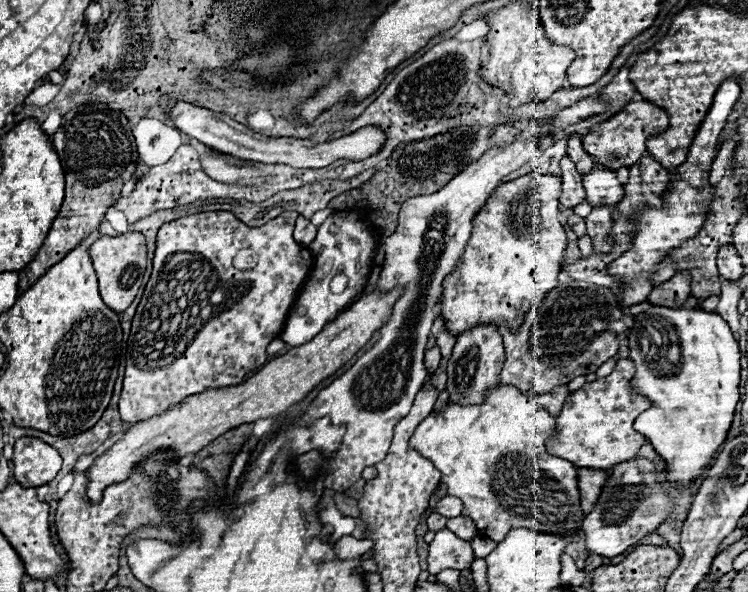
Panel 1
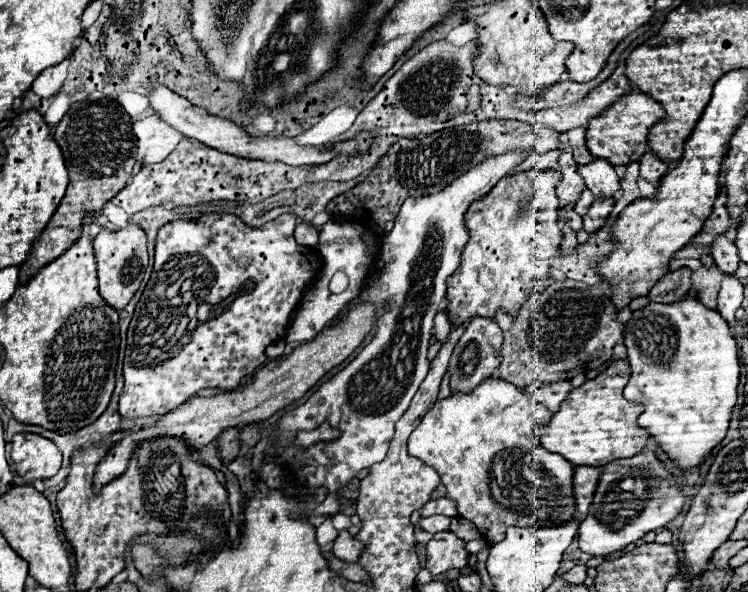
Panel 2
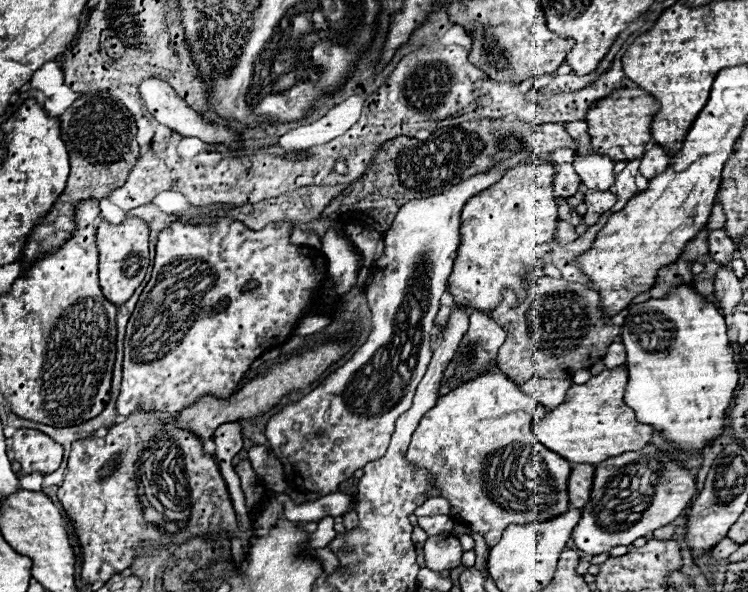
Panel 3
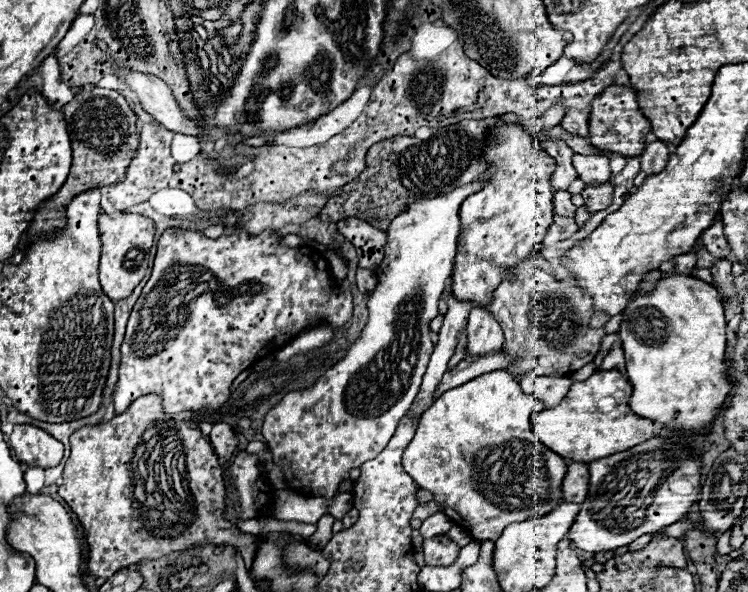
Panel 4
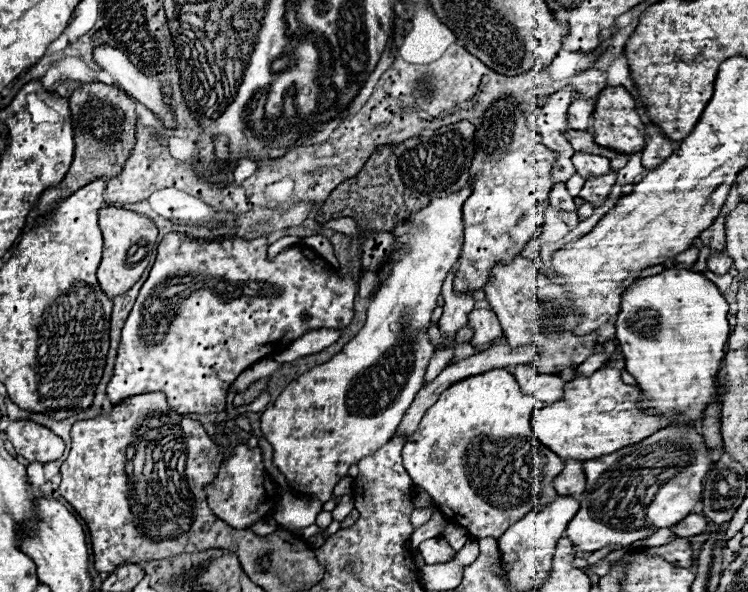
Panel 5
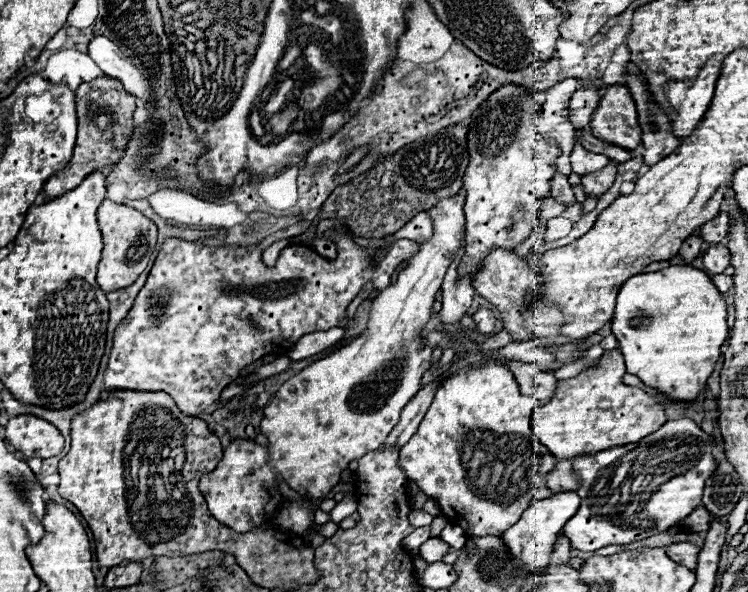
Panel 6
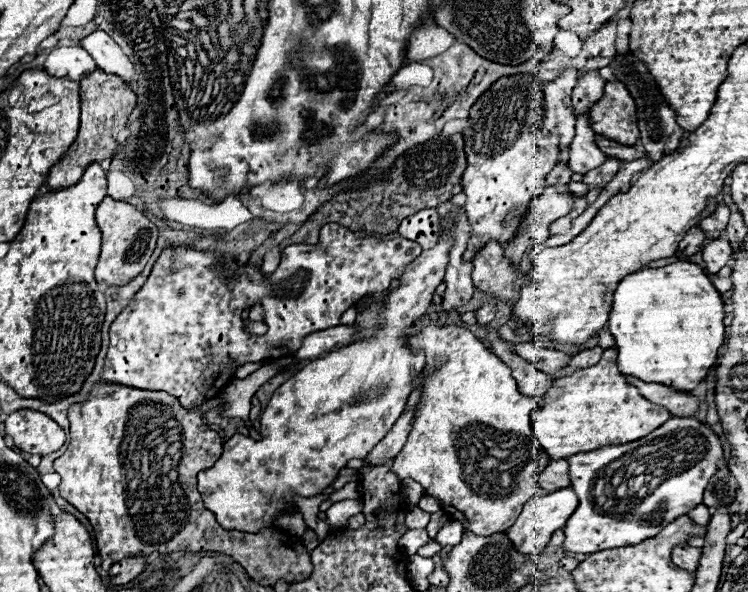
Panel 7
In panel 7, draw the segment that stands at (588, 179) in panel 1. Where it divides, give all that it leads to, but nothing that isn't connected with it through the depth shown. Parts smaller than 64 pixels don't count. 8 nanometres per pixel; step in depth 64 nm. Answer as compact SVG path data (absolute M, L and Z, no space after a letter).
M580 114L576 116L576 136L568 148L570 154L570 168L578 174L588 172L590 168L596 168L600 164L604 164L606 156L600 152L598 144L596 144L596 132L590 126L590 116L588 114Z

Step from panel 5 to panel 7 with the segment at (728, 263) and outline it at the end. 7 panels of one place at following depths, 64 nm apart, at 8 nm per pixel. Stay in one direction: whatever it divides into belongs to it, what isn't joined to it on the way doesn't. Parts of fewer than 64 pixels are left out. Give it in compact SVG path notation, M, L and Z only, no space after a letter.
M714 238L708 246L704 246L702 250L704 254L704 262L706 262L706 270L708 274L716 274L720 268L724 268L732 256L732 246L726 238Z

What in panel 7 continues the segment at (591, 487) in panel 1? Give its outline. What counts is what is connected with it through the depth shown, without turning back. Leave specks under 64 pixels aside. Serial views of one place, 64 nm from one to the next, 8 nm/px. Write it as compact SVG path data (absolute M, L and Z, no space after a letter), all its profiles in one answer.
M552 460L538 476L540 486L546 492L554 492L560 488L570 486L570 478L568 478L568 462L566 460Z

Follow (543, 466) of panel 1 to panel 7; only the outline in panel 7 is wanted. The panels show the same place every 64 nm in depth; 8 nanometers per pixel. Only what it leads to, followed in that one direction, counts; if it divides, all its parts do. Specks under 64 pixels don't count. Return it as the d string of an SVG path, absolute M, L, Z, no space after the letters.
M426 326L422 332L408 336L408 348L412 352L426 352L426 366L414 376L414 388L420 388L420 400L416 406L416 418L404 448L392 462L392 472L404 478L420 482L424 494L440 500L444 512L460 520L466 530L478 536L490 536L494 532L508 530L524 508L524 502L532 496L546 494L538 484L538 474L550 456L532 436L530 414L536 408L536 400L522 396L516 388L516 380L510 368L498 360L470 330L462 326Z

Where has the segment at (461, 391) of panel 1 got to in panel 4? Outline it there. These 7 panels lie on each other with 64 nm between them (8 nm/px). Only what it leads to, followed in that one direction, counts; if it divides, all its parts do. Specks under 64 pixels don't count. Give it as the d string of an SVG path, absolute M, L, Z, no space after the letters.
M472 308L468 318L468 356L482 356L486 352L498 350L504 344L504 334L496 318L486 308Z

